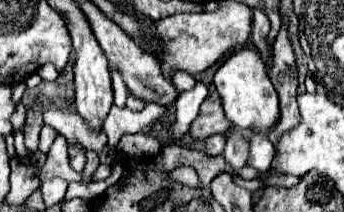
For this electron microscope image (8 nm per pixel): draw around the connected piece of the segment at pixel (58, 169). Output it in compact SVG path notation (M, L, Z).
M58 134L47 154L47 160L40 169L40 180L63 177L66 181L81 181L81 175L69 167L68 146L64 136Z

